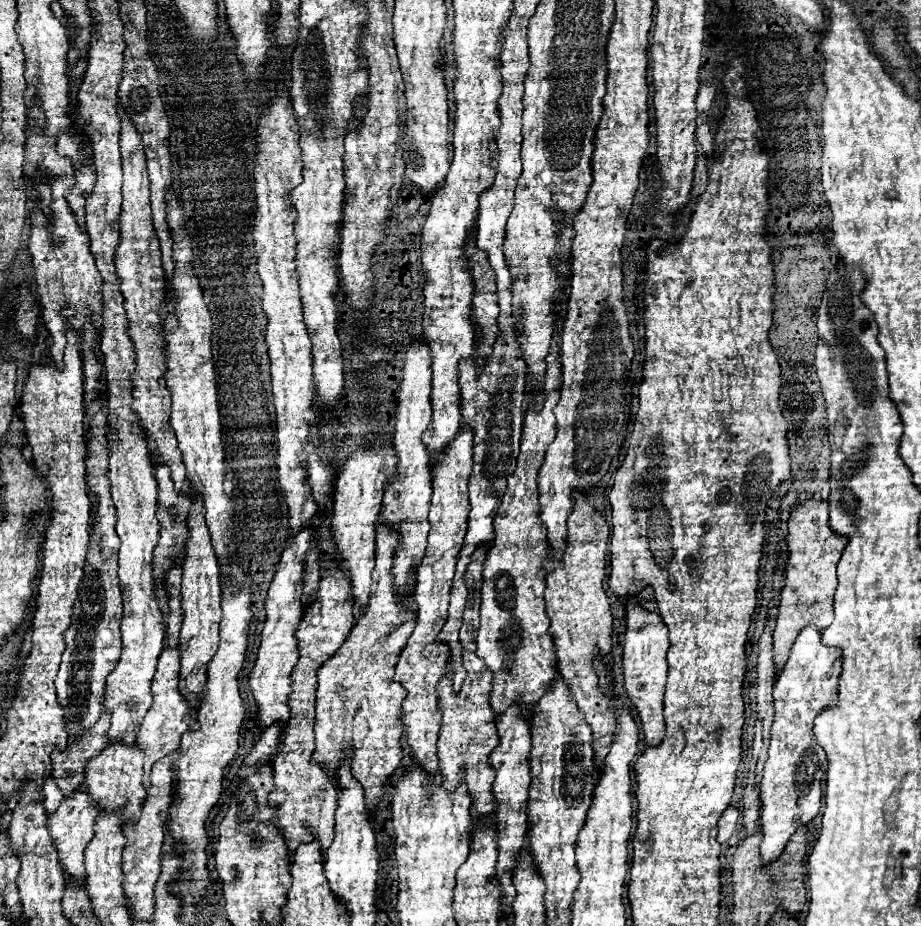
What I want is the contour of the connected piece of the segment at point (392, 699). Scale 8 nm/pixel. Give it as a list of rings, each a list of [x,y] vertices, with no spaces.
[[[377,524],[377,564],[373,570],[373,584],[371,584],[371,596],[367,610],[357,616],[355,626],[351,628],[347,640],[337,650],[337,654],[327,660],[317,676],[319,676],[319,688],[317,688],[317,718],[315,718],[315,750],[311,762],[321,764],[325,768],[325,774],[337,782],[339,780],[339,766],[345,758],[351,758],[351,772],[361,782],[365,790],[367,800],[367,812],[375,812],[383,802],[383,786],[387,784],[389,776],[397,770],[403,752],[401,752],[401,724],[399,724],[399,710],[405,698],[405,688],[393,680],[395,664],[399,658],[399,652],[405,648],[407,638],[411,636],[415,628],[415,612],[401,608],[401,598],[391,590],[393,584],[393,552],[399,544],[399,536],[389,530],[383,524]]]

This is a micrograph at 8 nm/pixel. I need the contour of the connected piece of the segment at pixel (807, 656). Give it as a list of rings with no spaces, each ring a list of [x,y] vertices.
[[[807,626],[797,636],[791,656],[773,686],[775,720],[771,726],[769,758],[765,762],[763,780],[759,784],[761,800],[761,862],[773,864],[785,850],[785,844],[799,826],[809,824],[821,808],[821,780],[825,774],[825,750],[813,736],[815,716],[831,704],[837,690],[837,676],[841,670],[841,654],[837,648],[825,648],[821,634]]]

